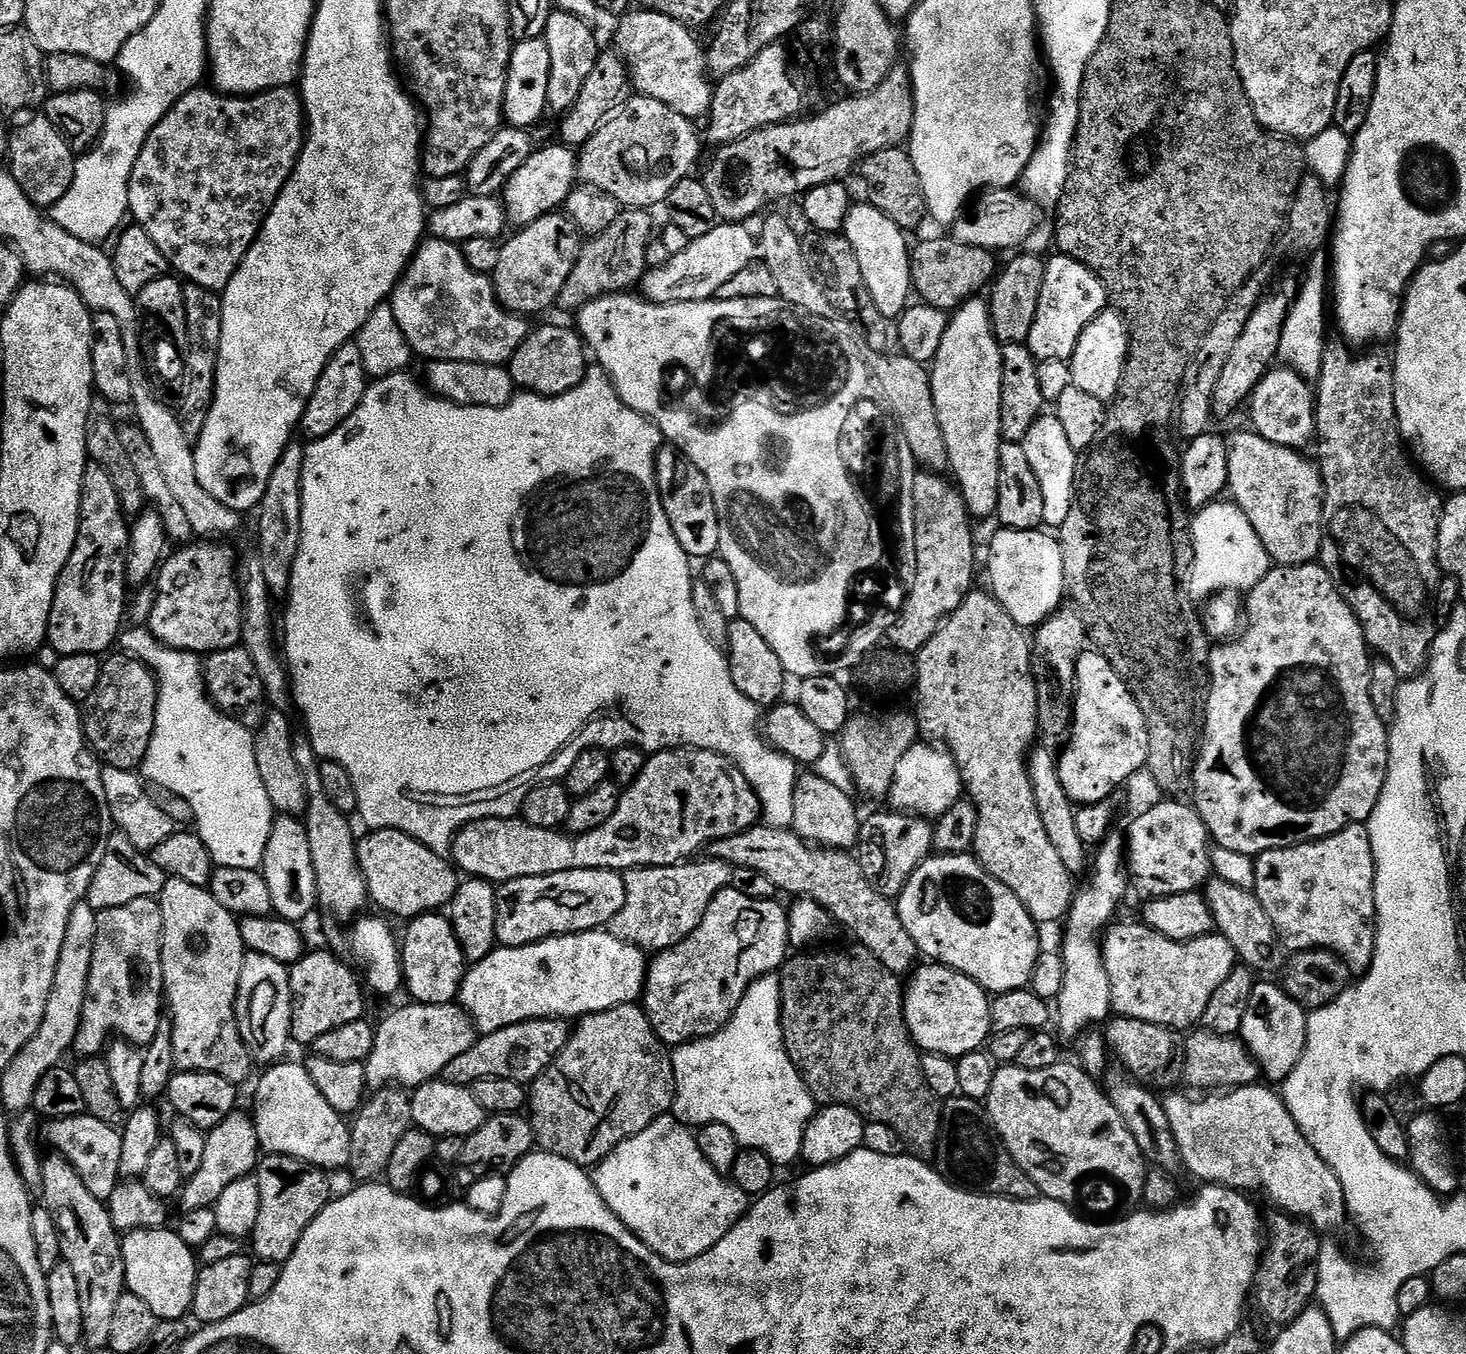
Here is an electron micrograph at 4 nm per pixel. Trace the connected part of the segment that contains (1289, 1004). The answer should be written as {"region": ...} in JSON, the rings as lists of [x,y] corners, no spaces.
{"region":[[[1257,982],[1254,986],[1238,1036],[1256,1060],[1261,1077],[1269,1085],[1280,1086],[1292,1073],[1294,1066],[1298,1066],[1298,1058],[1302,1058],[1302,1050],[1306,1046],[1308,1012],[1294,1002],[1294,998],[1290,998],[1279,983],[1272,983],[1276,982]]]}

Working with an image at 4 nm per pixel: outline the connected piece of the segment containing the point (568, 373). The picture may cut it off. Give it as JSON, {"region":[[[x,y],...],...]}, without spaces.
{"region":[[[544,324],[541,328],[533,327],[529,331],[528,337],[518,346],[518,350],[508,361],[506,367],[512,376],[512,383],[517,389],[532,392],[536,396],[561,396],[566,394],[566,390],[574,390],[578,382],[582,382],[586,371],[586,345],[580,338],[579,331],[563,328],[560,324]]]}

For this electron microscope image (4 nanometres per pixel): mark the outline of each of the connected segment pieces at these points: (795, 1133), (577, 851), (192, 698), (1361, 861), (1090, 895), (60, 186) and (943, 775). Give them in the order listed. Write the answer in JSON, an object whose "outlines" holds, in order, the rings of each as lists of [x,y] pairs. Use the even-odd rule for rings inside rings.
{"outlines":[[[[779,975],[755,980],[722,1030],[679,1045],[671,1058],[676,1079],[674,1115],[681,1124],[727,1126],[741,1149],[758,1150],[777,1166],[801,1159],[804,1131],[818,1105],[784,1049]]],[[[670,748],[645,759],[642,774],[638,774],[634,783],[621,791],[618,810],[614,810],[602,826],[586,834],[571,836],[555,828],[530,826],[522,818],[471,820],[453,836],[450,856],[465,877],[490,880],[497,886],[514,878],[570,870],[611,868],[614,872],[623,873],[629,868],[665,868],[695,857],[699,848],[707,849],[715,840],[730,838],[748,828],[757,827],[760,819],[760,799],[754,794],[750,782],[746,782],[740,771],[730,767],[724,757],[701,748]]],[[[132,628],[119,637],[118,644],[127,655],[136,656],[156,675],[158,706],[154,718],[154,734],[146,750],[142,765],[142,776],[149,784],[157,784],[186,799],[194,808],[194,831],[200,837],[206,850],[212,855],[216,868],[234,870],[257,870],[263,865],[266,842],[270,838],[274,809],[258,778],[258,762],[254,762],[254,736],[247,728],[234,722],[213,706],[204,690],[202,660],[197,653],[179,652],[165,644],[157,644],[150,634],[143,634]]],[[[1347,824],[1342,830],[1338,830],[1321,840],[1310,840],[1306,844],[1295,844],[1289,848],[1275,848],[1269,852],[1264,852],[1261,856],[1255,857],[1255,865],[1256,886],[1254,891],[1256,897],[1258,902],[1262,902],[1262,907],[1266,909],[1266,914],[1270,914],[1270,922],[1274,926],[1276,936],[1289,953],[1321,948],[1337,956],[1348,967],[1349,973],[1367,973],[1368,967],[1372,964],[1374,950],[1376,949],[1376,863],[1372,853],[1372,843],[1368,837],[1368,829],[1364,824]]],[[[1116,835],[1105,836],[1095,849],[1090,871],[1083,881],[1085,884],[1075,889],[1072,907],[1069,908],[1066,923],[1063,925],[1062,955],[1066,978],[1054,1001],[1054,1016],[1057,1021],[1060,1019],[1059,1035],[1065,1041],[1075,1041],[1091,1029],[1088,1028],[1091,1024],[1103,1025],[1113,1015],[1110,980],[1106,978],[1106,966],[1100,953],[1100,945],[1102,933],[1117,919],[1116,907],[1123,902],[1124,895],[1130,892],[1130,877],[1126,871],[1126,840],[1123,835]]],[[[32,114],[20,129],[13,131],[8,138],[8,151],[6,153],[6,171],[22,186],[22,194],[30,198],[37,208],[50,210],[70,190],[74,182],[74,170],[77,157],[66,146],[66,138],[54,130],[54,122],[43,114]],[[32,116],[32,117],[31,117]]],[[[918,742],[910,750],[906,750],[906,754],[902,754],[902,762],[898,762],[898,770],[894,770],[892,789],[889,790],[886,800],[887,803],[892,803],[889,805],[895,811],[935,818],[946,814],[946,810],[950,810],[950,806],[954,806],[954,802],[961,798],[960,771],[955,760],[947,751],[931,743]]]]}

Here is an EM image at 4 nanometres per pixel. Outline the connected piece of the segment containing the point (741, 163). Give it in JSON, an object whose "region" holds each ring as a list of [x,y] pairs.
{"region":[[[907,67],[893,68],[888,79],[882,81],[874,90],[852,94],[844,99],[848,100],[840,100],[837,104],[830,105],[825,112],[820,112],[817,116],[809,115],[807,118],[797,118],[783,124],[771,124],[734,142],[719,145],[713,151],[716,153],[713,154],[708,169],[702,174],[706,193],[710,196],[710,203],[717,217],[724,222],[748,222],[751,216],[759,217],[765,211],[763,208],[775,200],[784,200],[787,196],[799,197],[814,186],[843,181],[844,175],[851,168],[853,171],[860,161],[870,154],[887,148],[899,148],[912,135],[914,98]]]}

